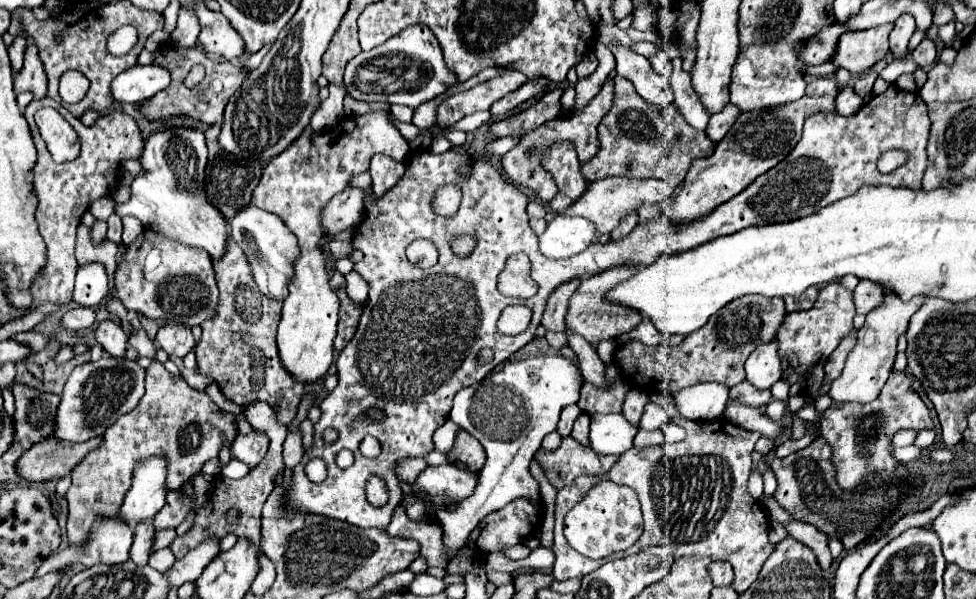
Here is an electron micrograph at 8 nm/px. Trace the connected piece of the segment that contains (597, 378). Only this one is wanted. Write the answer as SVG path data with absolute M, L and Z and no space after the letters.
M568 334L568 344L570 348L576 352L578 360L580 360L580 370L582 370L582 376L586 382L592 382L594 386L604 386L604 384L610 384L606 378L604 378L604 370L606 370L606 364L600 362L598 354L594 348L590 348L590 344L586 344L586 340L578 334Z

